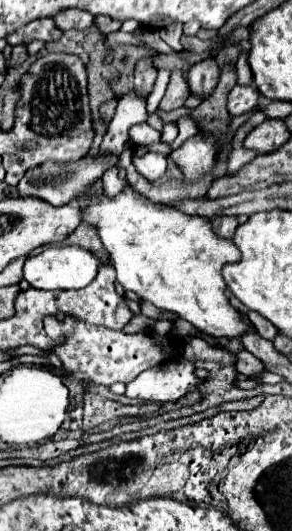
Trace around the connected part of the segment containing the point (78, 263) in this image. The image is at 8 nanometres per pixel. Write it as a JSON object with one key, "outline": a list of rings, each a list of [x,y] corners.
{"outline":[[[50,246],[44,252],[30,256],[24,264],[24,280],[36,290],[70,290],[88,286],[98,272],[100,260],[78,246]]]}

